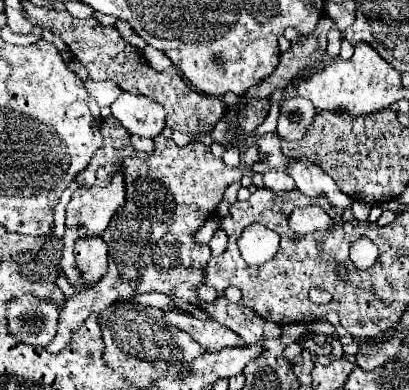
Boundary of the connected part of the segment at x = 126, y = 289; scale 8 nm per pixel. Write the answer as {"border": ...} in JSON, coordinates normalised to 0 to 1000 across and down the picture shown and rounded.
{"border":[[[386,346],[377,367],[381,387],[372,397],[328,392],[298,418],[298,449],[308,464],[308,521],[284,541],[264,592],[254,592],[249,603],[249,613],[264,628],[264,674],[269,674],[264,700],[254,705],[254,715],[244,715],[244,726],[210,746],[186,751],[176,767],[161,772],[161,787],[152,792],[147,808],[137,864],[112,890],[122,905],[147,905],[171,879],[176,849],[196,838],[220,803],[240,803],[254,787],[298,767],[318,772],[347,751],[386,746],[401,756],[430,756],[469,787],[484,787],[494,777],[479,741],[499,731],[499,685],[513,669],[516,638],[509,628],[479,623],[474,597],[523,551],[528,526],[543,510],[543,495],[553,490],[557,474],[587,464],[592,438],[553,433],[543,408],[528,408],[513,392],[513,377],[504,377],[499,367],[460,367],[455,377],[435,377],[421,356],[406,356],[396,346]]]}

